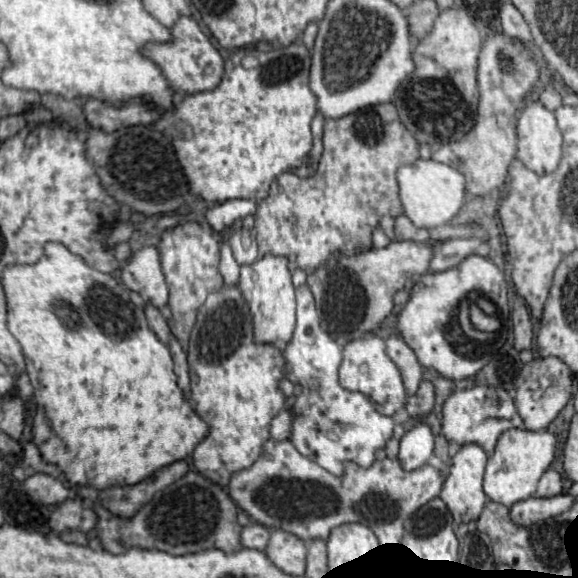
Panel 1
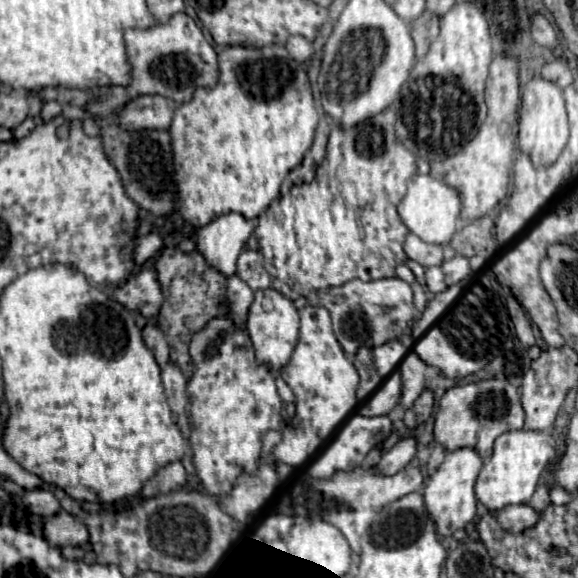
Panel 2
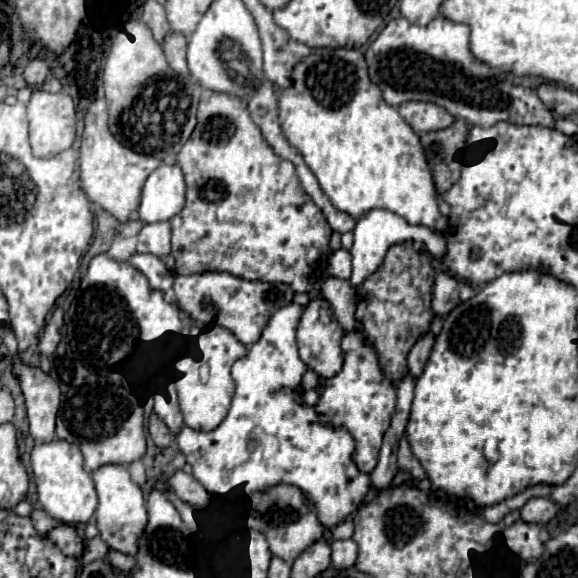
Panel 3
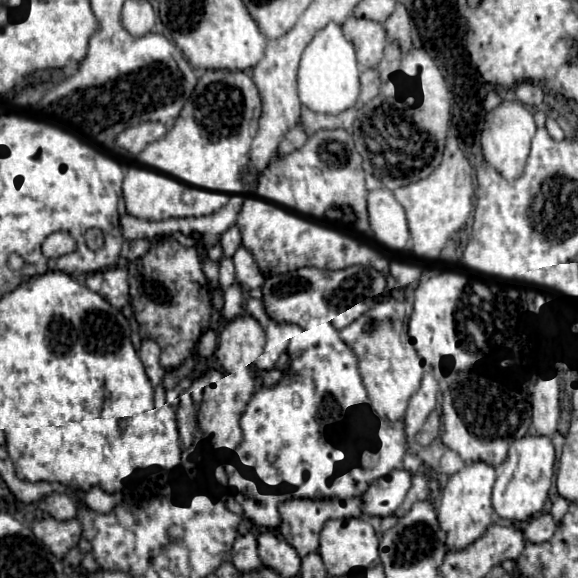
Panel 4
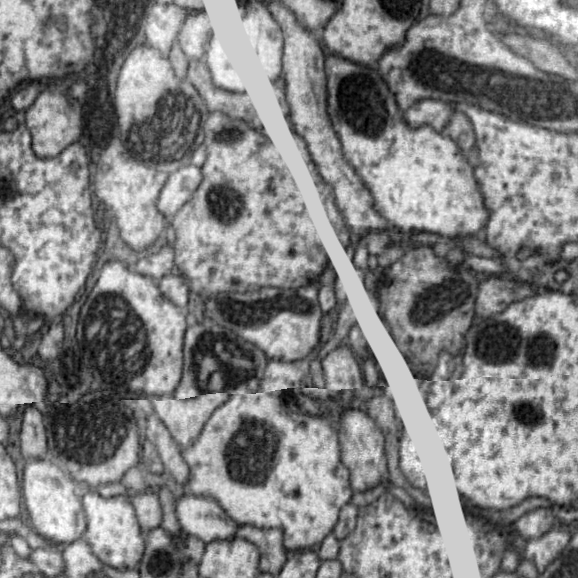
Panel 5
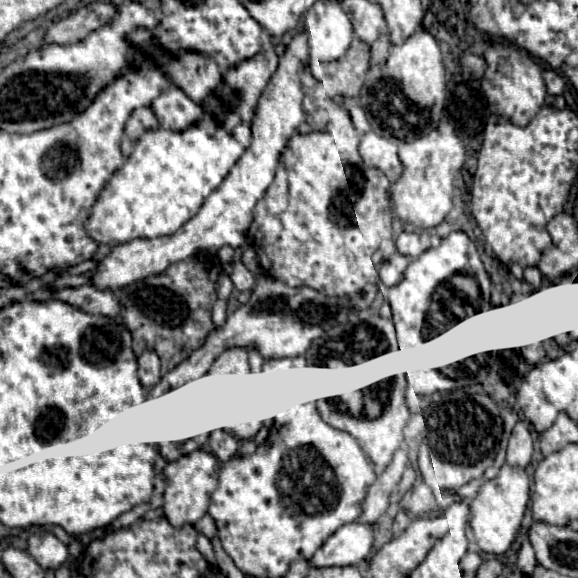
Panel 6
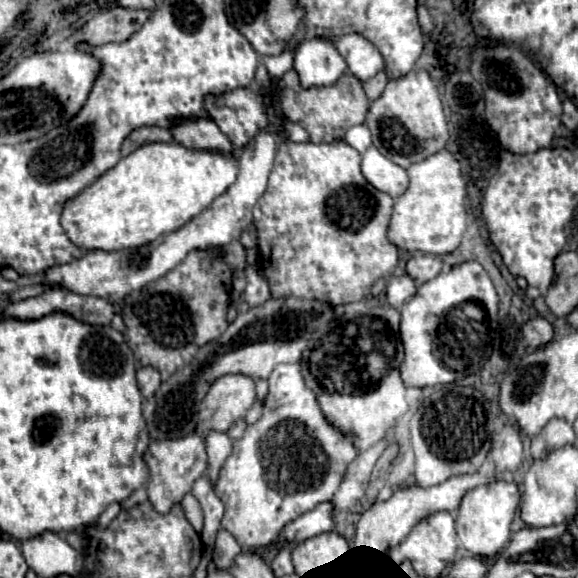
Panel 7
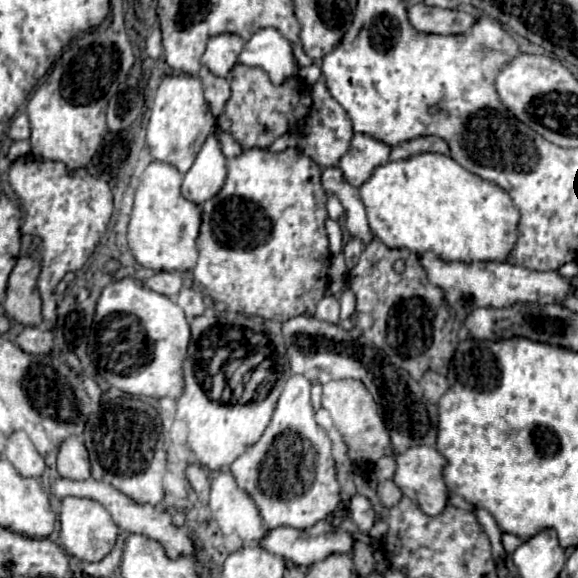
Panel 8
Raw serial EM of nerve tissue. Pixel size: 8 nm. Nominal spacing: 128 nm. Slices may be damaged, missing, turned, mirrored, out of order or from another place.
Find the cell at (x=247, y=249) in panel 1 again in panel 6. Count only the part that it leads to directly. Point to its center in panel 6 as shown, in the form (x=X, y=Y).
(x=244, y=280)

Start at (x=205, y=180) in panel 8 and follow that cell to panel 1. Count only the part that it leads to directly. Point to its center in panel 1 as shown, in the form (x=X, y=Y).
(x=433, y=191)

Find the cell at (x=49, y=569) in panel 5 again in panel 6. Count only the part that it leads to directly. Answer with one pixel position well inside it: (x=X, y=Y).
(x=490, y=570)

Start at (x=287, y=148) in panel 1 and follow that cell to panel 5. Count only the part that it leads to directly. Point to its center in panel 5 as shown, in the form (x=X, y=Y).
(x=421, y=184)

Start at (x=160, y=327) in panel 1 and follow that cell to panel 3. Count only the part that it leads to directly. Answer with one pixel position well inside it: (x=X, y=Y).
(x=417, y=358)

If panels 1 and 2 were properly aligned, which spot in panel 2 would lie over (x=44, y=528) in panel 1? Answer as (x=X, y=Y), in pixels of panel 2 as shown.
(x=46, y=535)

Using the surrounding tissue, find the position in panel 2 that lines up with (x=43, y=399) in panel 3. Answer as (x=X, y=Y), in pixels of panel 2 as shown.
(x=536, y=395)

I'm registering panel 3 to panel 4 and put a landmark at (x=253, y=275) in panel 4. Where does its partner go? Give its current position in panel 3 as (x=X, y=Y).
(x=316, y=282)

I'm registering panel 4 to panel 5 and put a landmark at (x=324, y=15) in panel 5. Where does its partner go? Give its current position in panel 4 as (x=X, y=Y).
(x=254, y=36)

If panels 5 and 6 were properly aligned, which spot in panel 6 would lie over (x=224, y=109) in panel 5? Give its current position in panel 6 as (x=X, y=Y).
(x=347, y=82)

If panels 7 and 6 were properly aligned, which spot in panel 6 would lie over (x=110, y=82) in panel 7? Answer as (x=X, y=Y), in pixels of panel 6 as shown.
(x=109, y=67)

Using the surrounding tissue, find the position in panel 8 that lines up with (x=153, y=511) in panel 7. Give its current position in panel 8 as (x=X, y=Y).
(x=429, y=504)

